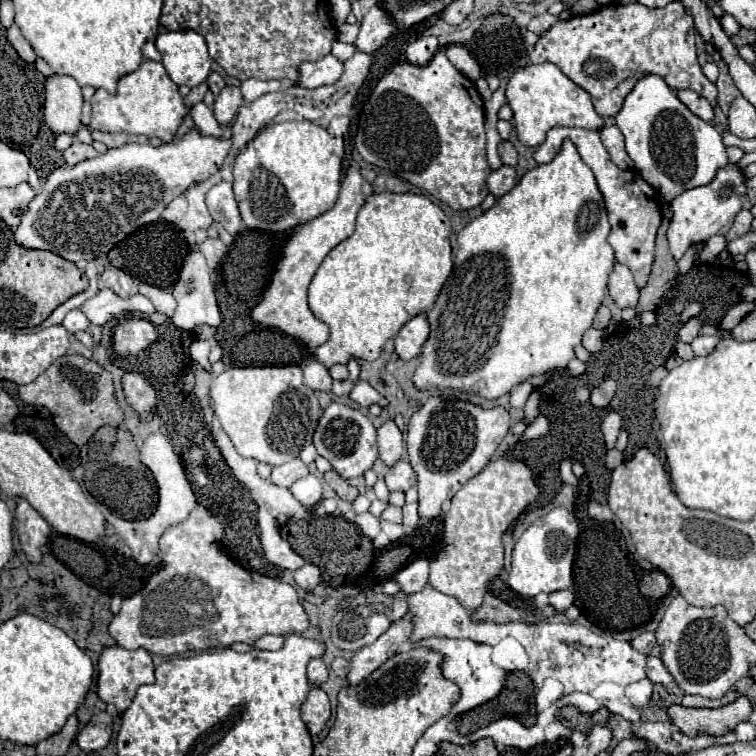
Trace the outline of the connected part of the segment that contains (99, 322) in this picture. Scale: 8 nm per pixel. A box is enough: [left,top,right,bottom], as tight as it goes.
[80,288,156,326]

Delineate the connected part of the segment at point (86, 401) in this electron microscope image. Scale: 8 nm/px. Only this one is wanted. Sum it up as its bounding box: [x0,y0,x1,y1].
[18,355,124,444]

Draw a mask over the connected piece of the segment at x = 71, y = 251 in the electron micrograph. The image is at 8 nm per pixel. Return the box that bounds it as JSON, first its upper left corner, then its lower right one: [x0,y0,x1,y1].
[14,126,232,262]

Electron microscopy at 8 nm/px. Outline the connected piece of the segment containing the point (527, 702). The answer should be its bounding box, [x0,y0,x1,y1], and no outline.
[456,670,536,734]

